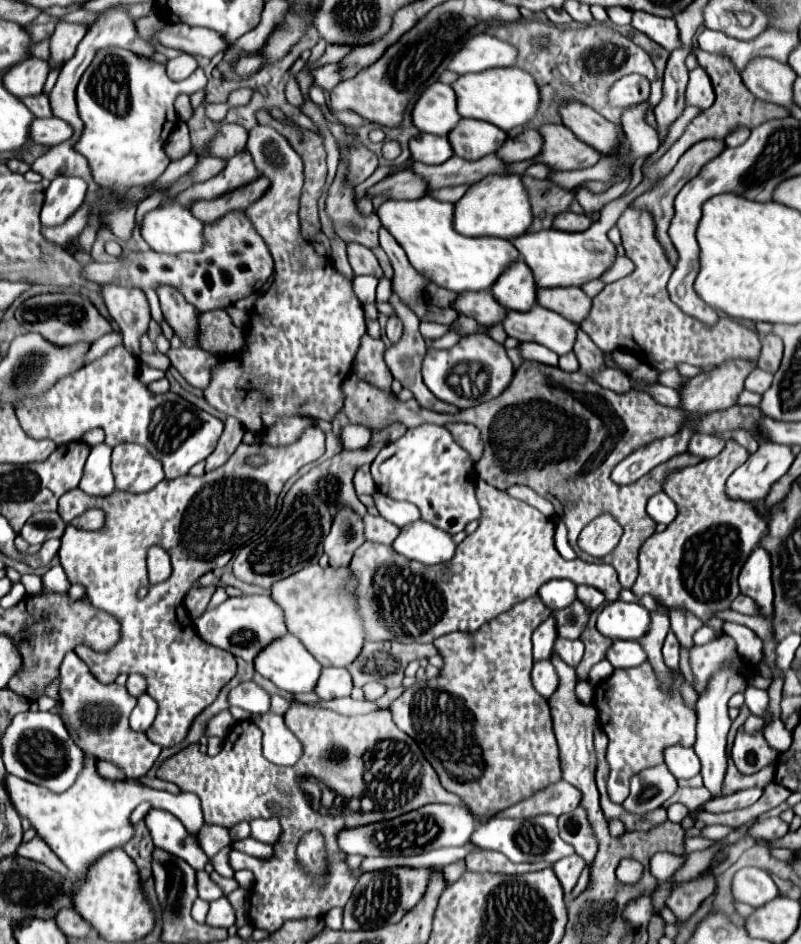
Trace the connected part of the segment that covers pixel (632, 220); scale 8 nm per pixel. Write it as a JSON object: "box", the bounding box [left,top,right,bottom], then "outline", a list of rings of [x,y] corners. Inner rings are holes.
{"box":[581,208,761,372],"outline":[[[627,208],[621,214],[621,218],[617,220],[617,226],[621,230],[625,254],[635,264],[635,270],[621,280],[605,284],[605,288],[593,298],[593,306],[587,314],[587,318],[581,322],[581,330],[589,334],[589,338],[597,344],[597,348],[601,348],[603,352],[613,352],[617,348],[625,350],[625,352],[637,356],[641,362],[653,364],[653,368],[657,368],[659,372],[675,370],[679,362],[687,362],[687,364],[701,366],[701,368],[711,368],[711,366],[717,366],[729,358],[747,358],[747,360],[759,358],[761,342],[759,342],[759,336],[755,330],[749,330],[727,316],[721,318],[713,328],[705,328],[703,324],[697,324],[697,320],[693,320],[691,316],[685,316],[669,300],[669,292],[667,292],[665,284],[667,284],[673,268],[665,256],[663,246],[655,238],[655,224],[653,224],[649,212],[641,212],[637,208]]]}

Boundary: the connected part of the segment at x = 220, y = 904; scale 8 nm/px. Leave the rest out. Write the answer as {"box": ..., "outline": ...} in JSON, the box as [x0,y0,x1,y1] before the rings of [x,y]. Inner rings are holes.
{"box":[205,898,235,928],"outline":[[[219,898],[219,900],[211,902],[205,924],[213,926],[213,928],[229,928],[235,924],[235,912],[233,912],[231,904],[227,902],[227,898]]]}

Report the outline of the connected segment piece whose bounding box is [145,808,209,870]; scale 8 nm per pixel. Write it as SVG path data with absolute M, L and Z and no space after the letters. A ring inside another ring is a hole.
M151 808L145 816L145 824L157 848L183 858L193 870L203 870L209 862L197 838L191 836L181 824L181 820L175 818L171 812Z

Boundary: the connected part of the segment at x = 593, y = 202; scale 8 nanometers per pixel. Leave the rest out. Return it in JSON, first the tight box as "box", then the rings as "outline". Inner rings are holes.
{"box":[575,180,629,214],"outline":[[[629,180],[619,182],[619,184],[611,186],[609,190],[601,192],[601,194],[593,194],[593,192],[589,192],[589,190],[585,190],[585,188],[577,190],[575,194],[577,194],[579,204],[583,206],[583,210],[585,210],[587,214],[593,214],[593,212],[601,212],[601,210],[603,210],[603,206],[605,206],[607,202],[611,202],[611,200],[619,198],[619,196],[625,192],[625,188],[627,188],[627,186],[629,186]]]}

